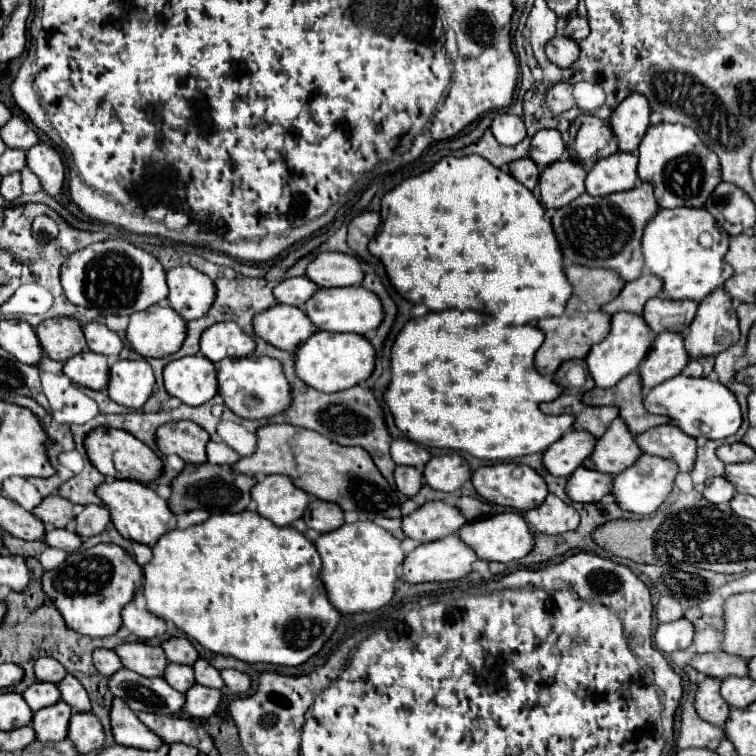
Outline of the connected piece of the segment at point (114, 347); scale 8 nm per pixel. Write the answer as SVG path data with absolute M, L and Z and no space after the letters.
M87 323L83 325L83 333L87 339L87 349L101 353L105 357L117 357L123 349L123 341L117 333L109 331L103 323Z

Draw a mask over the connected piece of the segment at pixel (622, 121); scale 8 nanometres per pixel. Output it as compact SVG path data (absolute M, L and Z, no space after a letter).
M633 93L623 99L609 117L609 125L613 135L619 141L619 151L633 153L637 151L647 127L649 127L649 103L643 95Z

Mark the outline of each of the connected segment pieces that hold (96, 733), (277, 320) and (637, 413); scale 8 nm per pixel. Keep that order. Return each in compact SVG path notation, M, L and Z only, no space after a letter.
M91 711L89 713L75 713L69 723L67 739L71 739L77 747L77 751L83 755L89 751L103 749L105 731L103 731L103 725L95 713L91 713Z
M275 305L253 317L255 335L277 349L295 353L297 347L315 333L315 325L299 307Z
M637 373L623 377L615 387L609 387L609 389L593 387L591 391L587 391L583 395L583 403L593 405L593 407L599 407L599 405L619 407L619 417L625 421L627 429L633 435L667 423L667 419L663 415L659 417L659 415L651 415L645 411Z

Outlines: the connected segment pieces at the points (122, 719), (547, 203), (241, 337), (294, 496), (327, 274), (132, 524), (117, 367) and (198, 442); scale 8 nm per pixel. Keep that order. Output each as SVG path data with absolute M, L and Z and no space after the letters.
M123 699L113 701L111 727L113 737L119 745L139 749L155 749L163 745L163 739L159 739L153 731L149 731L149 727L139 721L139 717L127 707L127 703L123 703Z
M565 159L565 161L555 161L549 167L543 169L541 179L539 179L539 201L545 209L559 209L565 207L567 203L571 203L573 199L577 199L581 193L585 193L585 175L587 171L573 159Z
M215 323L201 333L201 353L217 363L225 357L249 357L255 341L245 335L237 323Z
M269 475L259 479L251 489L251 499L257 503L257 513L279 527L301 519L309 503L309 495L305 491L297 491L291 479L283 475Z
M319 253L307 267L305 277L319 287L359 285L363 271L359 259L349 253Z
M107 479L101 485L97 485L95 493L103 501L103 505L111 511L111 521L115 523L115 529L125 539L131 539L131 541L145 543L145 545L153 547L159 541L159 537L163 537L165 533L175 529L177 517L171 515L171 511L167 511L167 501L139 481Z
M119 359L111 365L107 395L129 409L139 409L155 387L151 365L145 359Z
M173 421L157 429L155 443L163 455L179 455L185 463L205 463L205 445L209 433L193 421Z

